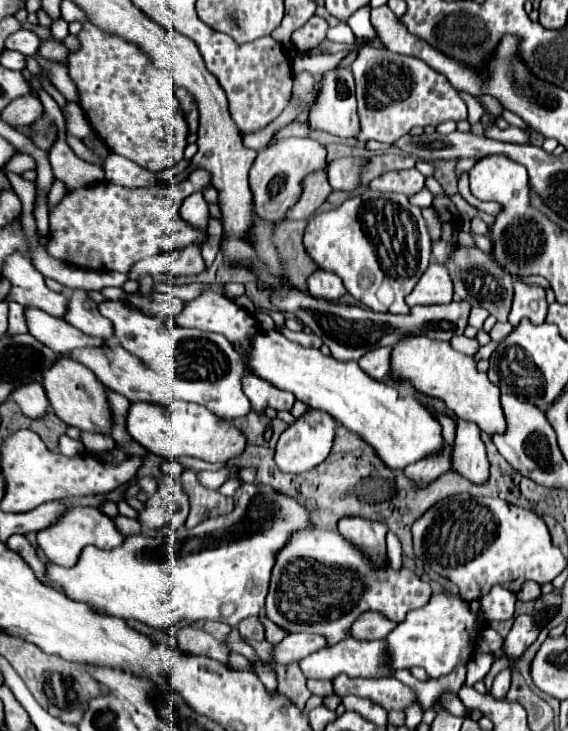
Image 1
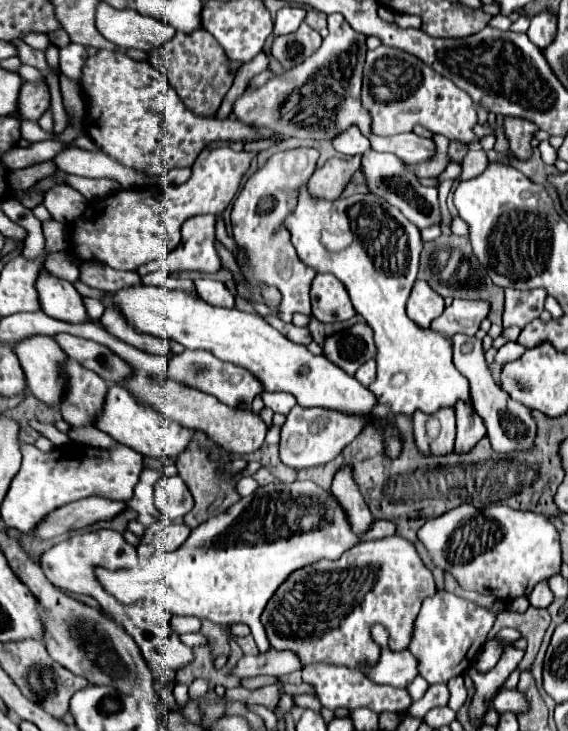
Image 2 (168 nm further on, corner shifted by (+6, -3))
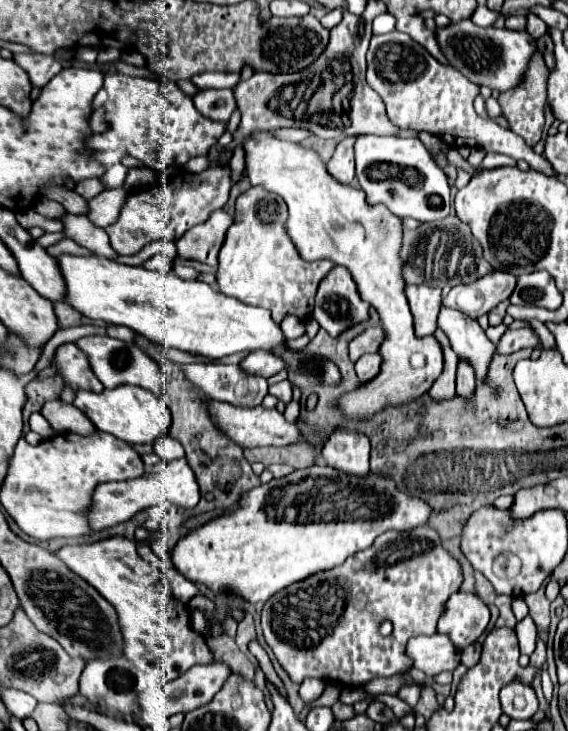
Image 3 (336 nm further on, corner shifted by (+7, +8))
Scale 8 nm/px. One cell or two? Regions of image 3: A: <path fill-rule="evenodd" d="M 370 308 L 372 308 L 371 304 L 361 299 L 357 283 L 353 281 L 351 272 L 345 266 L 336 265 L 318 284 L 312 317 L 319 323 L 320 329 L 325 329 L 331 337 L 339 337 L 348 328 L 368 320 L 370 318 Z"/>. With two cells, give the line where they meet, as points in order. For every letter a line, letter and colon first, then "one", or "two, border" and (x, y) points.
A: one

